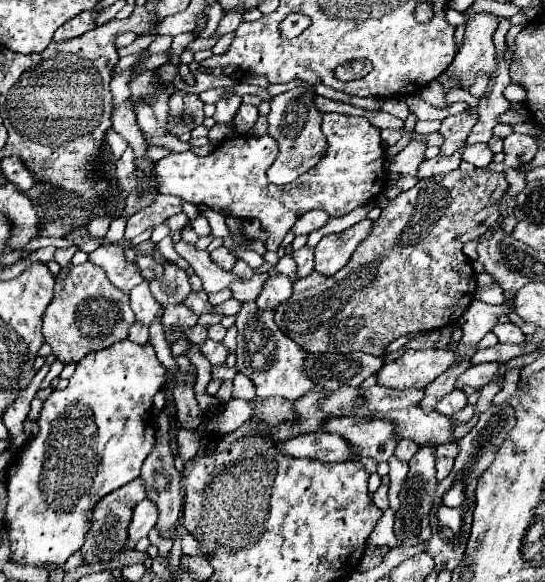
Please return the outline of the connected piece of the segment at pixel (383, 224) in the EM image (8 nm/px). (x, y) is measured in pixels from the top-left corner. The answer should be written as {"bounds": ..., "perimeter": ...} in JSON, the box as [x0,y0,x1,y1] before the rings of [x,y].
{"bounds":[275,169,509,357],"perimeter":[[[455,169],[455,171],[447,173],[447,175],[433,175],[433,177],[421,179],[413,189],[403,191],[399,197],[389,201],[389,205],[381,211],[381,217],[373,223],[371,233],[359,243],[359,247],[353,253],[353,257],[349,259],[349,263],[337,275],[323,277],[323,275],[311,273],[309,277],[299,279],[299,281],[293,283],[293,295],[285,303],[281,303],[281,307],[277,307],[277,311],[275,311],[277,327],[289,339],[293,339],[299,347],[303,347],[307,353],[341,353],[341,355],[347,355],[347,353],[353,353],[353,351],[361,351],[361,353],[369,353],[373,357],[381,357],[381,355],[385,355],[385,347],[391,341],[395,341],[397,337],[401,337],[401,335],[435,331],[435,329],[441,329],[441,327],[455,325],[457,319],[471,305],[471,301],[475,297],[475,289],[477,289],[477,275],[475,275],[475,271],[471,267],[471,261],[463,255],[461,249],[463,249],[463,245],[467,241],[471,241],[473,237],[481,237],[491,225],[495,225],[499,221],[499,217],[501,217],[499,201],[505,195],[507,189],[509,189],[509,183],[507,183],[503,173],[489,173],[489,171],[481,171],[481,169],[475,169],[473,173],[463,173],[461,169]]]}

